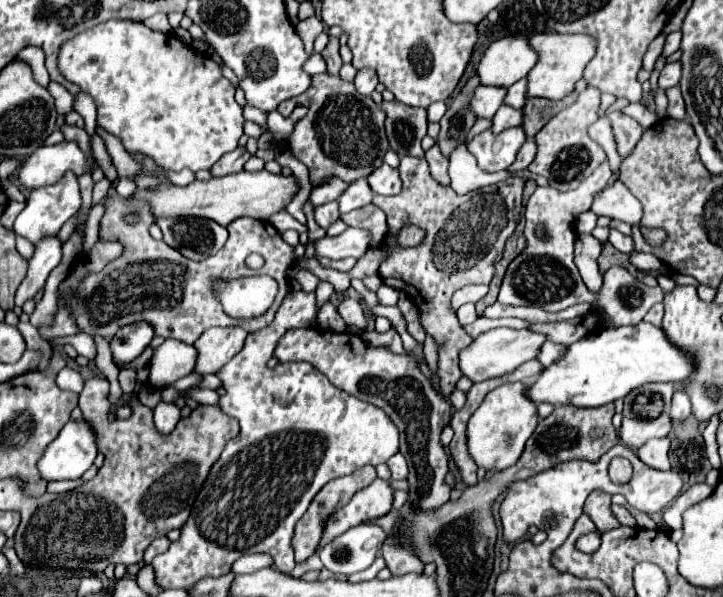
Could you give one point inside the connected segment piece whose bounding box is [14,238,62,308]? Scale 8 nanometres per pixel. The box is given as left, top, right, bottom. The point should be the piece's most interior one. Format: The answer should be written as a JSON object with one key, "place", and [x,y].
{"place":[46,257]}

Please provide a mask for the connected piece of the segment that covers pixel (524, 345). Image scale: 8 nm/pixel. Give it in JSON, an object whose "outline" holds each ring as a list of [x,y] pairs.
{"outline":[[[496,328],[496,330],[490,330],[486,334],[480,334],[470,348],[462,350],[462,356],[460,356],[462,374],[468,376],[472,382],[484,382],[484,380],[498,378],[502,374],[514,372],[520,364],[536,358],[538,352],[540,352],[540,348],[542,348],[542,344],[546,340],[548,338],[544,334],[528,330],[528,328],[524,328],[524,330]]]}

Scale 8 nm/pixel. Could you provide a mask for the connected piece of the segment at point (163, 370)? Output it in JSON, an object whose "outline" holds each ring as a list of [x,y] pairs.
{"outline":[[[164,340],[154,350],[154,358],[150,364],[150,374],[148,374],[148,386],[162,390],[168,384],[174,384],[176,380],[188,376],[194,372],[198,352],[194,346],[178,342],[178,340]]]}

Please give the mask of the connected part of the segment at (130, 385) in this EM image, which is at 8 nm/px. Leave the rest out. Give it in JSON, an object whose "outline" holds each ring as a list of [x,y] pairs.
{"outline":[[[120,370],[118,382],[120,382],[122,392],[132,394],[132,392],[136,390],[136,372],[134,372],[134,370]]]}

